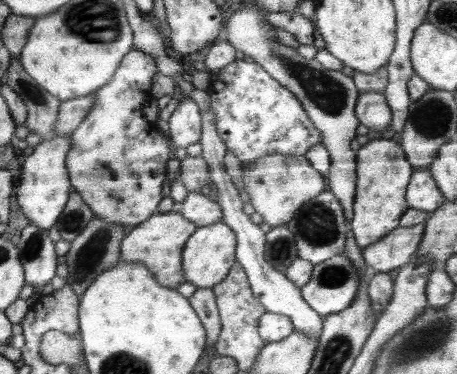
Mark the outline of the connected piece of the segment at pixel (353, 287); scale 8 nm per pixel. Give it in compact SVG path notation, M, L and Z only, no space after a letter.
M338 254L313 267L310 281L301 287L301 295L314 311L323 317L328 317L352 306L360 287L361 271L358 271L349 256Z

